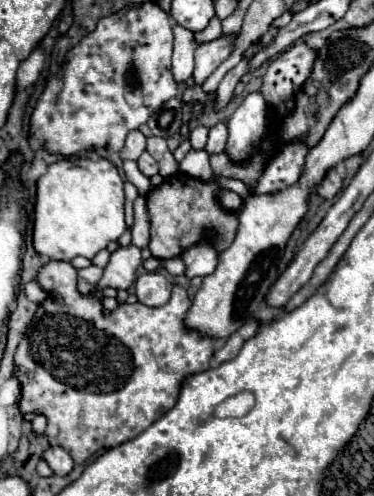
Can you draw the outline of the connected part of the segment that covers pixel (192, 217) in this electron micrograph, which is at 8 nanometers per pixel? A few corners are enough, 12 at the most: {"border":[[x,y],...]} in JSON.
{"border":[[176,173],[146,195],[156,259],[214,233],[222,253],[238,215],[218,183]]}

